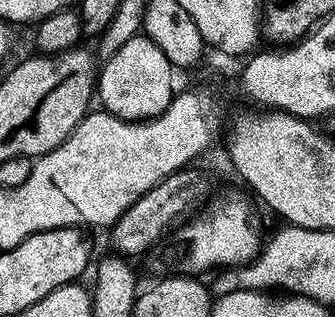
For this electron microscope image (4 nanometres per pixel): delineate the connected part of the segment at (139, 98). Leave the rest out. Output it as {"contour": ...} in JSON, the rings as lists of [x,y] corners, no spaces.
{"contour":[[[138,33],[100,68],[95,88],[100,106],[120,119],[144,121],[162,115],[173,99],[175,69],[163,57],[163,49]]]}

